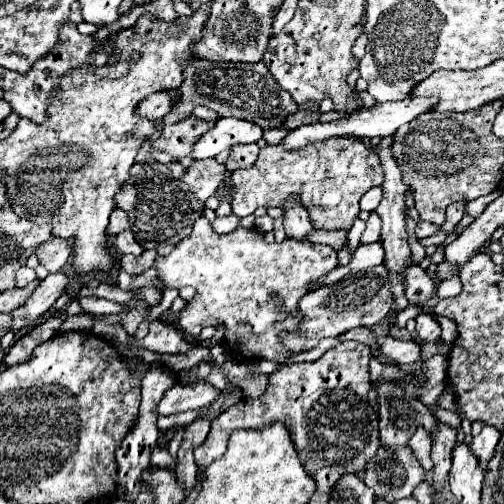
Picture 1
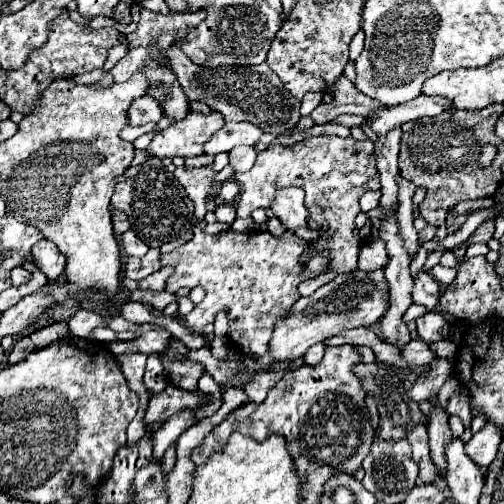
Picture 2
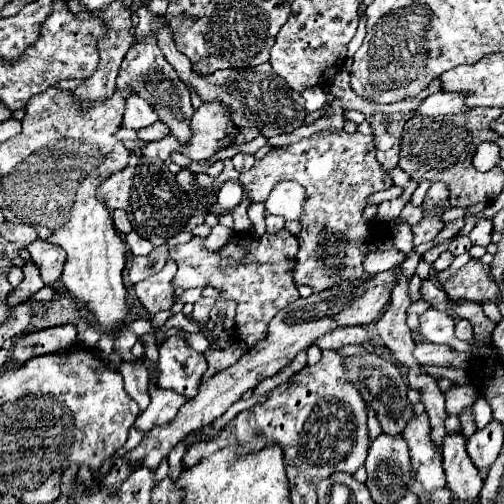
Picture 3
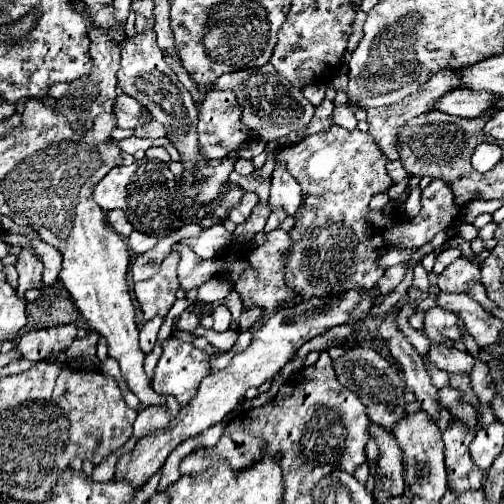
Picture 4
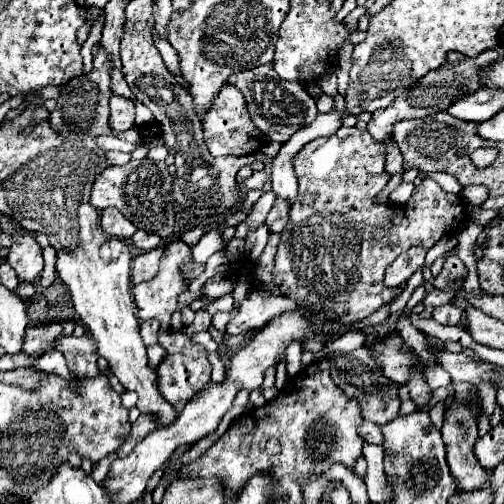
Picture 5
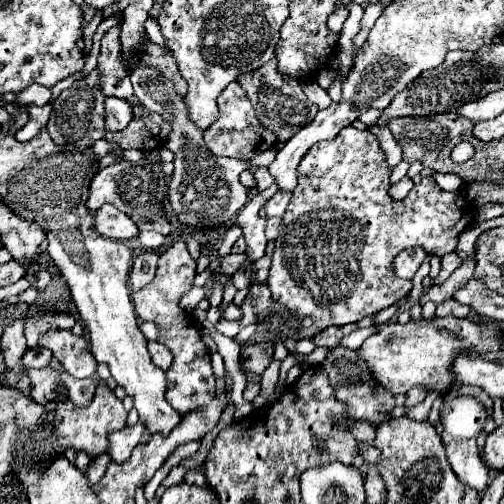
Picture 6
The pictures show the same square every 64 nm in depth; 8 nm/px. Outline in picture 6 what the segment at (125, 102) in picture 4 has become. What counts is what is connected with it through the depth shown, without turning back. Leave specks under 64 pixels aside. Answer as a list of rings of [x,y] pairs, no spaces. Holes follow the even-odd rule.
[[[106,98],[104,100],[104,122],[106,122],[106,128],[110,132],[120,132],[122,128],[128,126],[128,122],[132,120],[132,108],[126,104],[126,100],[120,100],[120,98]]]

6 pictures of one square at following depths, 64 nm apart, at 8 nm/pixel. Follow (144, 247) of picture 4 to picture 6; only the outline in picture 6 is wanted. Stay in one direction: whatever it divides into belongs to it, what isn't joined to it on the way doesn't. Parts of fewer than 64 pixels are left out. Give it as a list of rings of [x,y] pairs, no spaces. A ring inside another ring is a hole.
[[[140,232],[138,234],[138,240],[146,246],[146,248],[152,248],[152,250],[158,250],[162,248],[162,244],[166,242],[166,238],[158,232]]]

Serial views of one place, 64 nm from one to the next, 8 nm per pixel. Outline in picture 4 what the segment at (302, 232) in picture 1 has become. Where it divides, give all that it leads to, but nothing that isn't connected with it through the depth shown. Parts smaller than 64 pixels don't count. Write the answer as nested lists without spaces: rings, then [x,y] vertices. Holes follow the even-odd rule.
[[[276,166],[272,174],[272,188],[270,188],[270,198],[268,198],[270,208],[284,208],[290,216],[296,214],[298,206],[302,204],[302,188],[294,180],[292,174],[284,166]]]

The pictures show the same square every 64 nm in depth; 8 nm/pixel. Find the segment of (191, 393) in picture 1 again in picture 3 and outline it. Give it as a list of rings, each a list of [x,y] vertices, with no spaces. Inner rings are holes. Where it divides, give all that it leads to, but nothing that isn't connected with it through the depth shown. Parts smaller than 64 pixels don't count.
[[[150,384],[148,394],[150,394],[150,406],[144,412],[140,412],[134,422],[134,428],[140,432],[148,432],[154,426],[172,422],[176,412],[180,410],[180,406],[186,402],[184,396],[178,396],[176,392],[158,388],[154,384]]]

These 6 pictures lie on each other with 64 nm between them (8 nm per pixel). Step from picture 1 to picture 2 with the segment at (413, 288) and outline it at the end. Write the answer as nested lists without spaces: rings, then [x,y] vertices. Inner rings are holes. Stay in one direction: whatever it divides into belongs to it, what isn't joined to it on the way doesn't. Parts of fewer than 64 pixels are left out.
[[[420,272],[414,280],[414,292],[412,300],[416,304],[426,306],[428,310],[434,310],[440,304],[440,284],[426,272]]]

